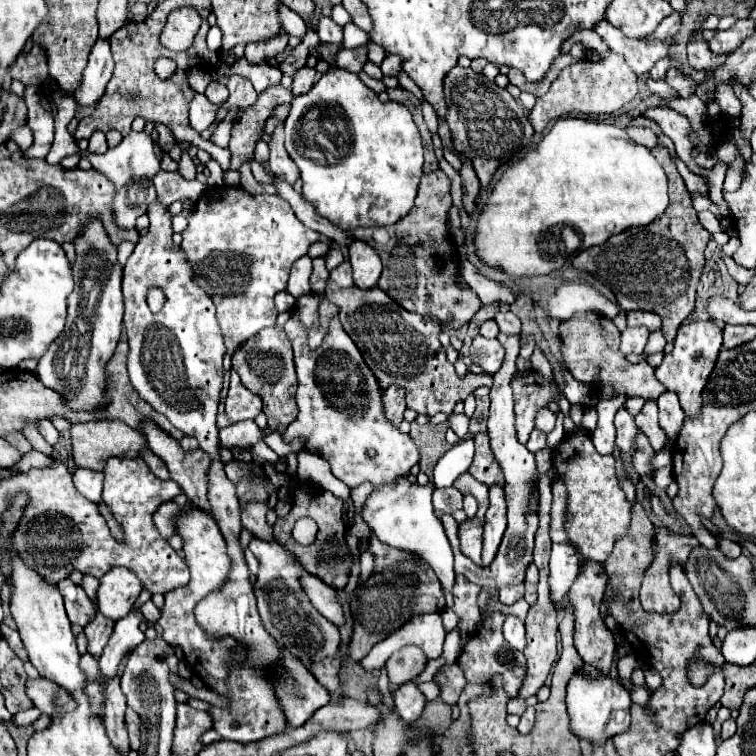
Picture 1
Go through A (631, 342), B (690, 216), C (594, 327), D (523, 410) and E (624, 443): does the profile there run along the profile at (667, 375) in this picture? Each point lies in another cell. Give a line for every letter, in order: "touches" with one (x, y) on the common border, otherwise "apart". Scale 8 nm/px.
A: apart
B: touches (677, 330)
C: touches (658, 380)
D: apart
E: apart

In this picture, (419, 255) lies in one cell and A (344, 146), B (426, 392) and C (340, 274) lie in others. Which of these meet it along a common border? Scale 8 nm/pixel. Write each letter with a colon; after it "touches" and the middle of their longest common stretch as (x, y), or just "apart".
A: touches (399, 218)
B: touches (409, 310)
C: apart

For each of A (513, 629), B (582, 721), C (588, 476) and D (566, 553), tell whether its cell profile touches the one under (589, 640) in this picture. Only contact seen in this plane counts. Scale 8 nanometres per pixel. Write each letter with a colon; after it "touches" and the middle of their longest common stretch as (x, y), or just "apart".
A: apart
B: touches (597, 669)
C: touches (594, 560)
D: touches (572, 583)

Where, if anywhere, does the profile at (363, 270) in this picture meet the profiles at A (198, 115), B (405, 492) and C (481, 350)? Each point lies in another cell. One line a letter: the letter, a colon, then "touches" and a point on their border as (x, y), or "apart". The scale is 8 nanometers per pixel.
A: apart
B: apart
C: apart

